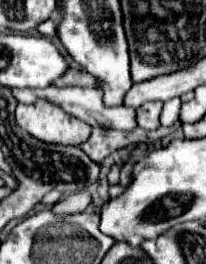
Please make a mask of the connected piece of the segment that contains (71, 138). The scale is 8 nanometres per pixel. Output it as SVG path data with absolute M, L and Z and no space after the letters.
M38 100L36 104L20 104L16 108L16 124L36 140L62 146L80 146L92 132L86 122L66 114L46 100Z

